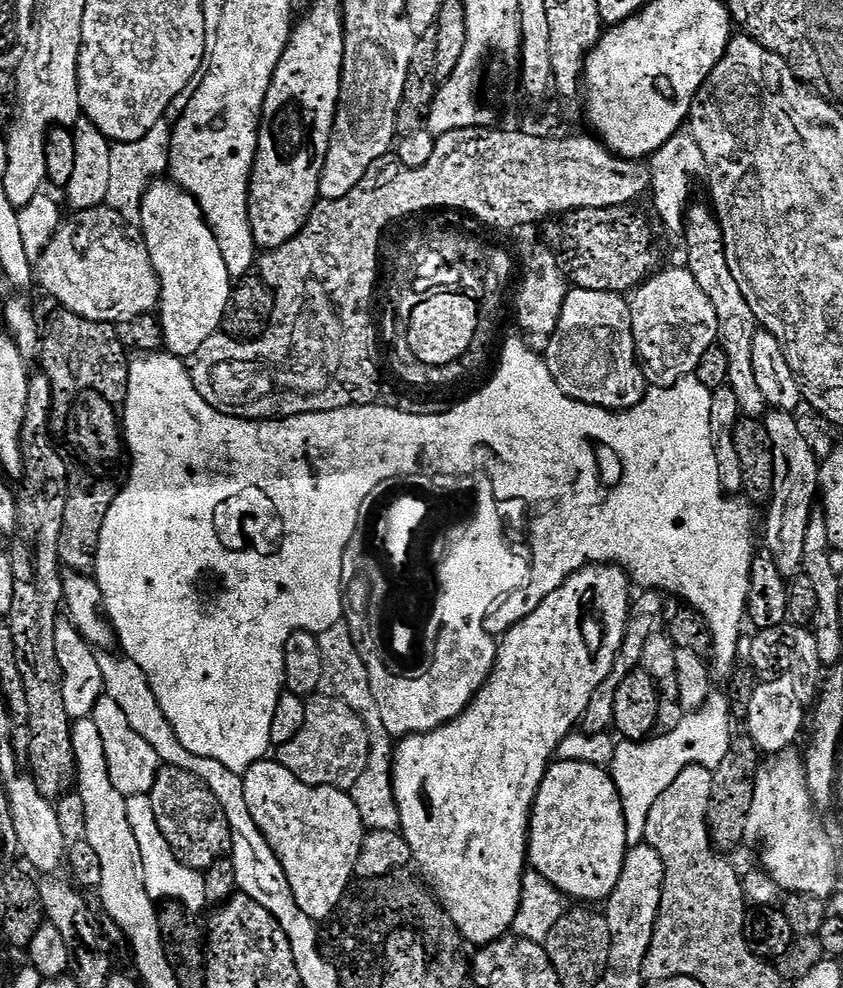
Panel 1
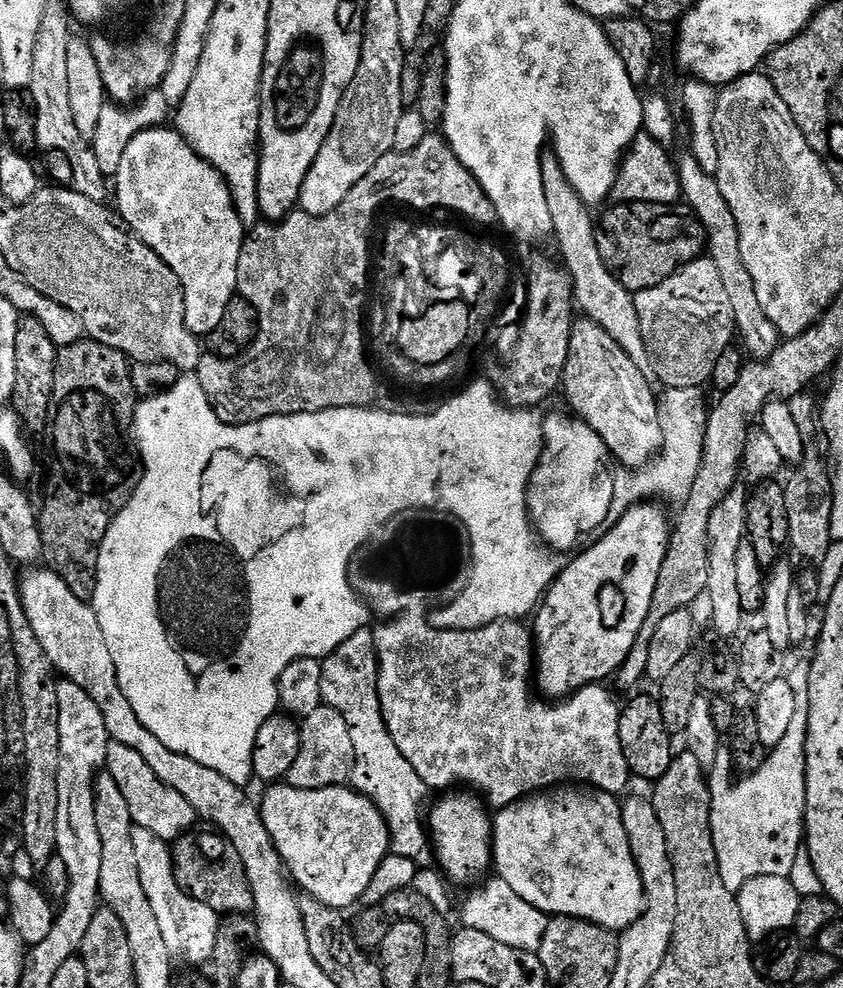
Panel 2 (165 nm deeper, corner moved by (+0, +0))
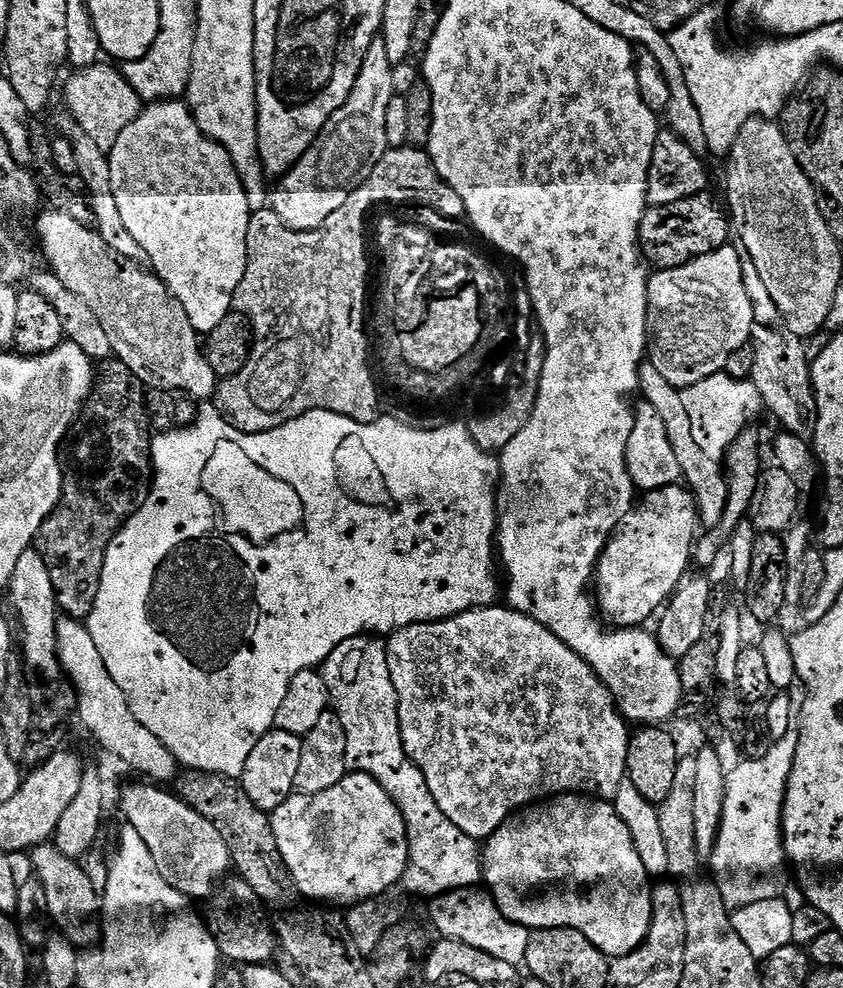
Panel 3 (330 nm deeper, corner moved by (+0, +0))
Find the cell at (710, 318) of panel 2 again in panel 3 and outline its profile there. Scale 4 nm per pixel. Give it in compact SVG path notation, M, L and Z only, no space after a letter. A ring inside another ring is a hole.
M725 246L706 254L702 258L694 258L689 264L683 264L677 268L661 268L653 271L648 278L648 347L646 356L663 378L666 378L671 387L683 390L694 386L694 382L702 382L702 378L719 376L723 373L726 366L726 358L738 350L738 346L749 343L752 339L752 327L754 326L754 310L750 297L746 294L746 285L743 282L742 262L740 261L741 253L732 249L732 246Z

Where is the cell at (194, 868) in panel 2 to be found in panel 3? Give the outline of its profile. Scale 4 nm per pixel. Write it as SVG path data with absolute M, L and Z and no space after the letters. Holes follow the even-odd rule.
M239 878L225 879L211 897L211 904L206 923L216 937L220 955L225 961L237 960L240 966L247 966L266 964L273 959L271 956L278 952L278 936L273 921L268 921L269 913L265 905L261 904L258 894L254 894L246 881Z

